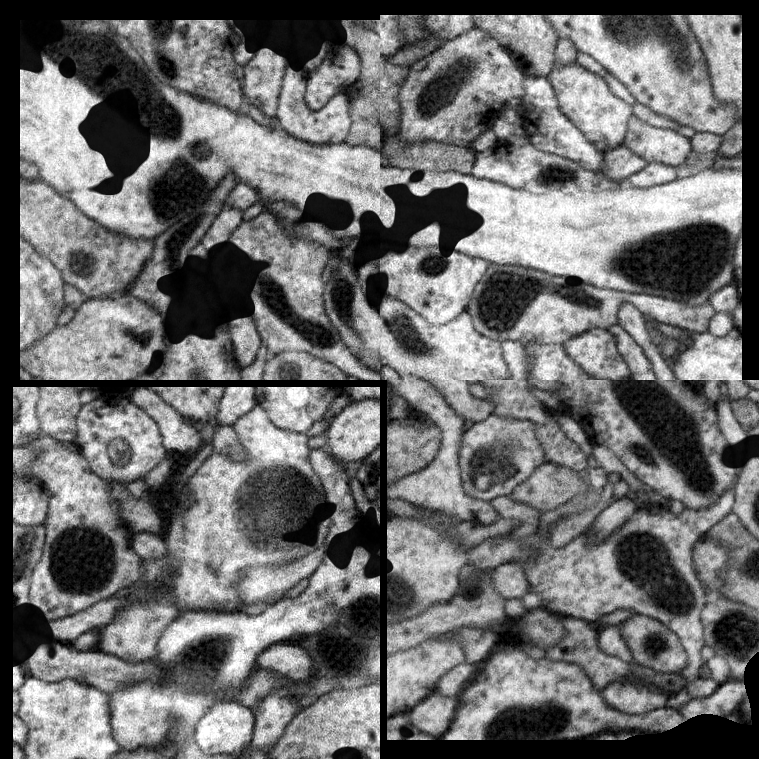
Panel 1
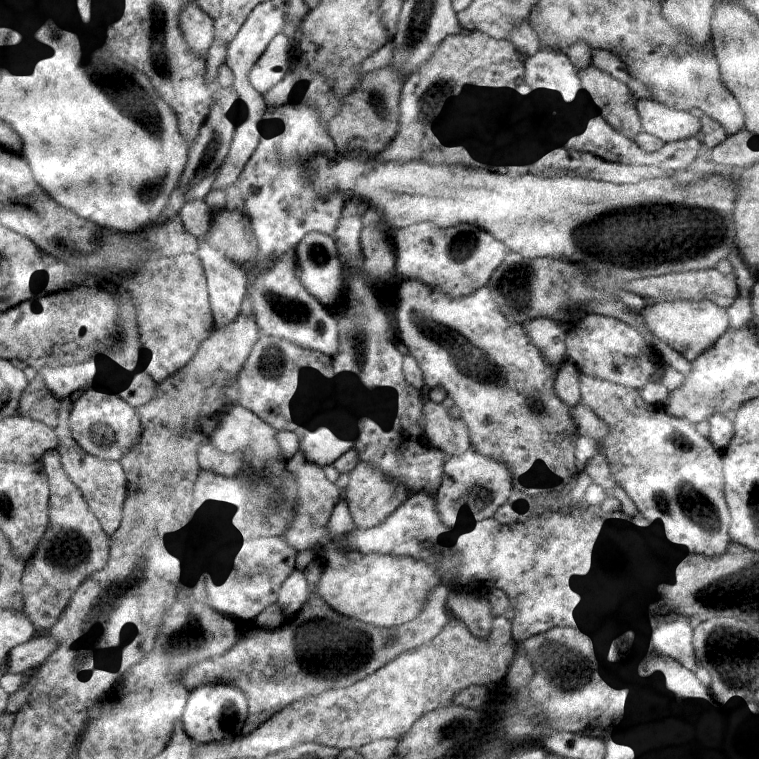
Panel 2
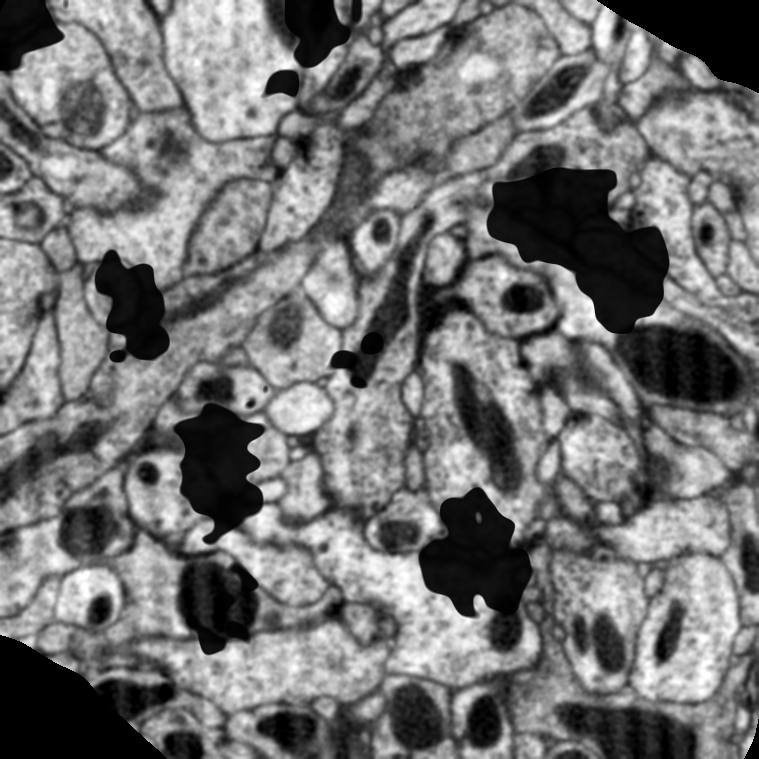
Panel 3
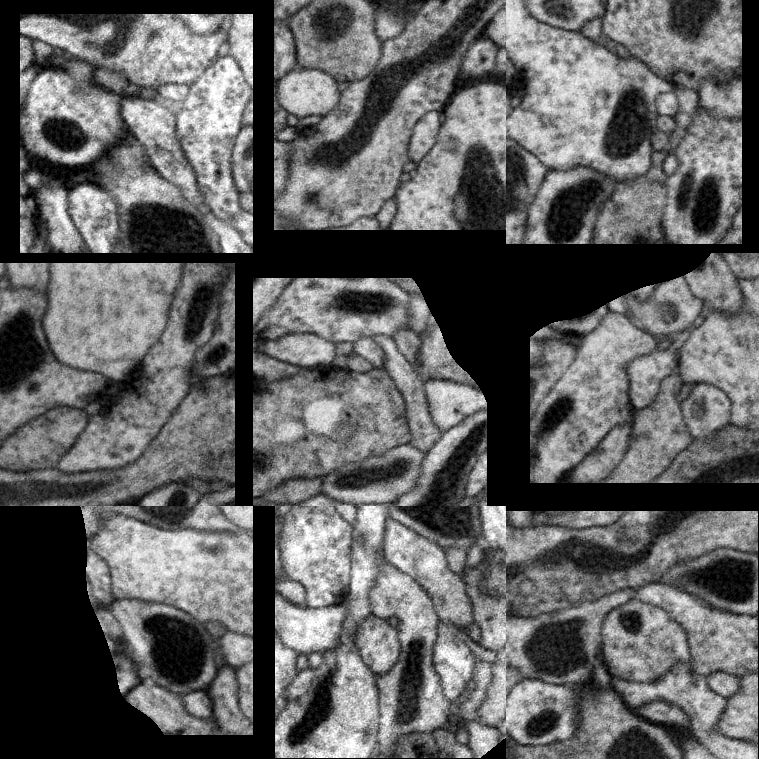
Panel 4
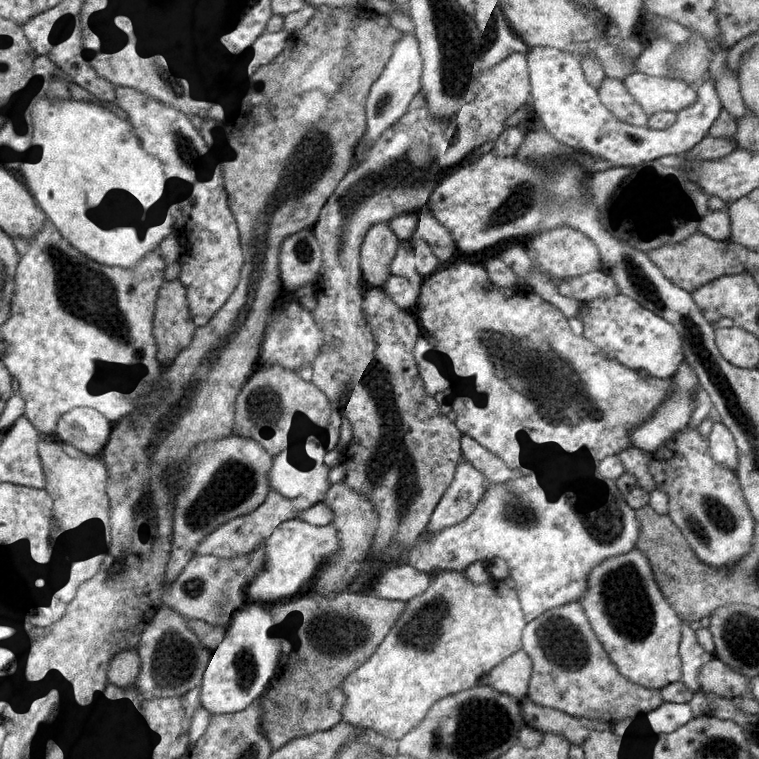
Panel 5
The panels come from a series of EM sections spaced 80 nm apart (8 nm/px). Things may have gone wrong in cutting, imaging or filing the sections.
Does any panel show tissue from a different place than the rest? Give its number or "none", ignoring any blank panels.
none

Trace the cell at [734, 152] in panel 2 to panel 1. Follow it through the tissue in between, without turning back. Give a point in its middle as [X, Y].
[733, 144]

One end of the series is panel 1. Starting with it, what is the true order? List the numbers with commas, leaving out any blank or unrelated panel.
1, 2, 3, 4, 5

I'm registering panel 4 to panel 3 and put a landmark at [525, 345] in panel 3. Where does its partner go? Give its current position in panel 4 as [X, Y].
[39, 171]

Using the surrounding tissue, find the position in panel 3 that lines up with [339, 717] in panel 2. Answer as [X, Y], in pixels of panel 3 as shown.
[193, 664]

